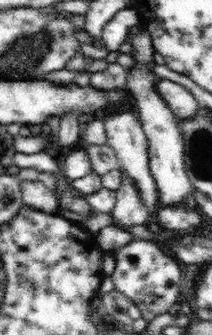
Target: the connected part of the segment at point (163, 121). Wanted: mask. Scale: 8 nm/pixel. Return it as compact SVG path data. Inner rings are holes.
M141 26L138 32L133 32L135 31L128 35L127 40L132 46L129 54L135 60L135 65L127 71L129 77L127 77L125 89L131 93L135 100L134 107L137 107L137 111L139 111L139 119L148 139L148 164L150 172L155 178L160 203L162 205L177 206L177 203L181 203L189 193L193 192L193 186L189 183L189 176L185 175L183 134L179 127L178 118L161 97L161 92L157 90L159 80L153 71L153 67L156 65L154 61L156 49L152 44L152 37L147 29Z

